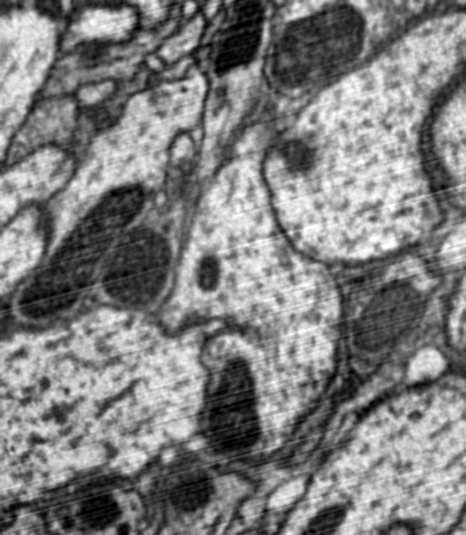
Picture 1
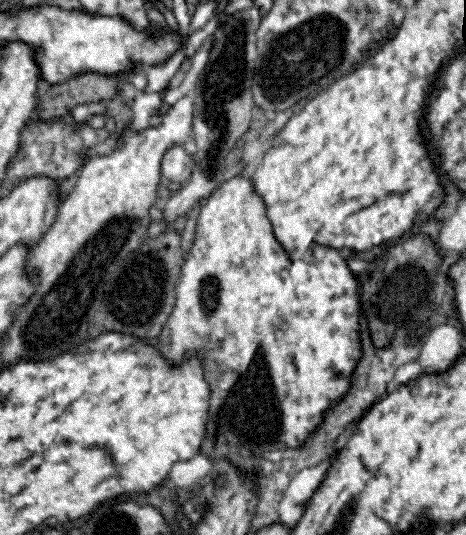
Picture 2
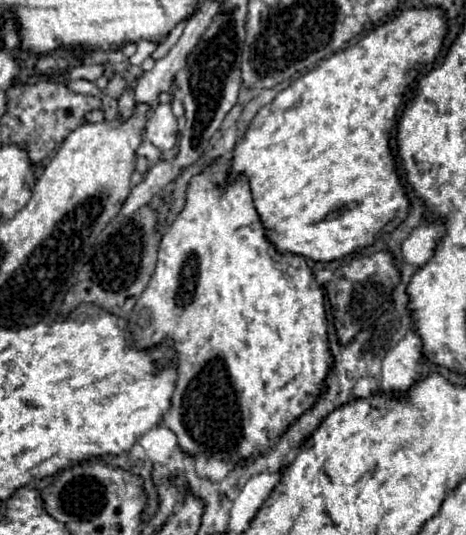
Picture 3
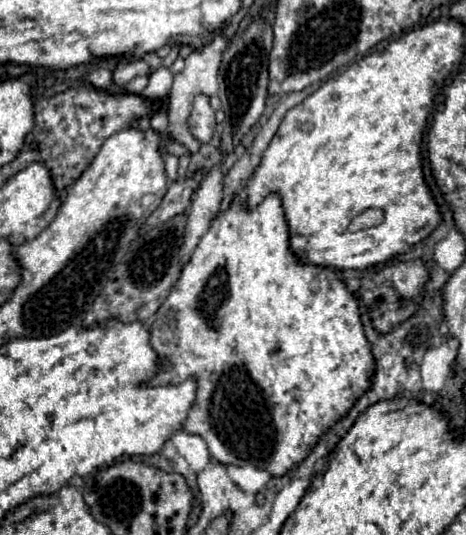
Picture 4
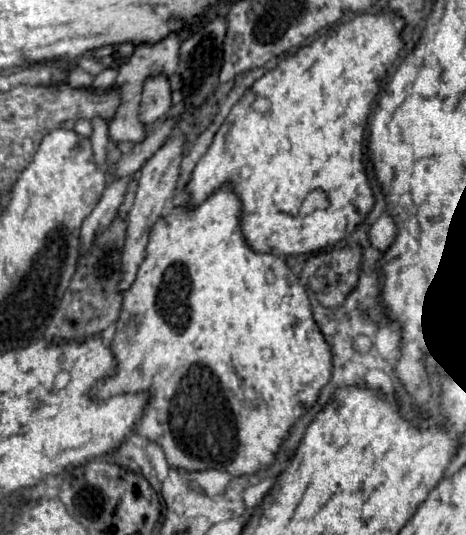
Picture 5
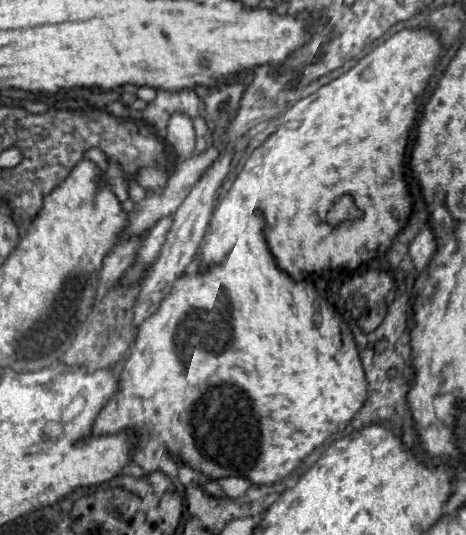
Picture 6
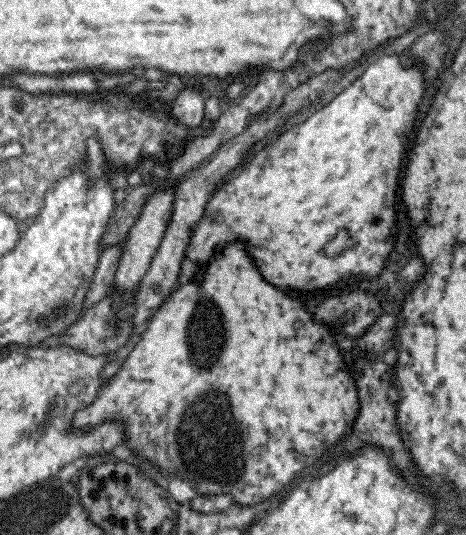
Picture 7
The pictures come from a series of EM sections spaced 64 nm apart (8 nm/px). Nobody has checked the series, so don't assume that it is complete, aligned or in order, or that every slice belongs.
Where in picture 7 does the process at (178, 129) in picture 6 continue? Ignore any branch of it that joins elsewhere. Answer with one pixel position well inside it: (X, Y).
(188, 110)

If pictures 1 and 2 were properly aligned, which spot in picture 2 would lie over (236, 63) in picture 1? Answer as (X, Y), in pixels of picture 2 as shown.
(225, 77)

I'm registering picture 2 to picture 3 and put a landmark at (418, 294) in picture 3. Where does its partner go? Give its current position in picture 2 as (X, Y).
(451, 283)

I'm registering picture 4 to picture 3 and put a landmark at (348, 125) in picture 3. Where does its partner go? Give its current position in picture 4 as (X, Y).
(381, 130)

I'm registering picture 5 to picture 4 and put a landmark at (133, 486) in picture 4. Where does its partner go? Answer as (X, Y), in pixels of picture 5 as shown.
(100, 488)

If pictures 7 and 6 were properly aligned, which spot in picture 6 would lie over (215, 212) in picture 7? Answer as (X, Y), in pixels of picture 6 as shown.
(216, 225)

